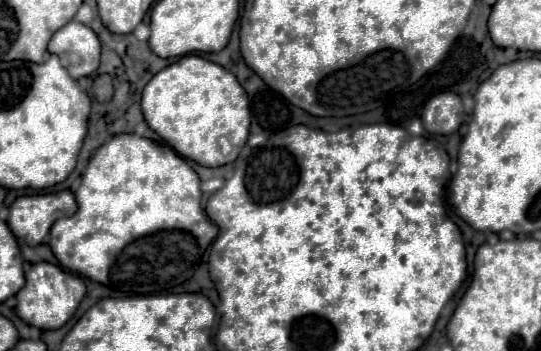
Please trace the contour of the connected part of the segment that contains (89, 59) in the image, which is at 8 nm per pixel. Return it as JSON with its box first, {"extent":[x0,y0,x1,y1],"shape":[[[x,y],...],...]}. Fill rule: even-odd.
{"extent":[49,20,101,80],"shape":[[[71,20],[55,32],[49,42],[49,52],[57,54],[67,72],[77,80],[91,76],[99,68],[101,42],[89,26]]]}

